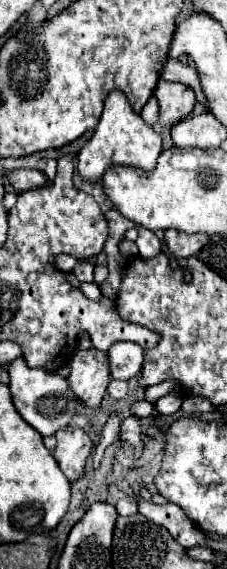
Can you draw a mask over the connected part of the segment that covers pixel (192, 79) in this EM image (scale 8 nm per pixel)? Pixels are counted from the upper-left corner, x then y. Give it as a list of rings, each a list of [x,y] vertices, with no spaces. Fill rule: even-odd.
[[[168,60],[166,62],[166,66],[164,66],[164,70],[162,70],[162,80],[166,80],[166,82],[172,82],[172,80],[176,80],[176,82],[184,82],[184,84],[188,84],[190,88],[194,88],[194,90],[198,90],[198,82],[196,82],[196,74],[198,72],[194,72],[194,66],[184,66],[180,60]]]

